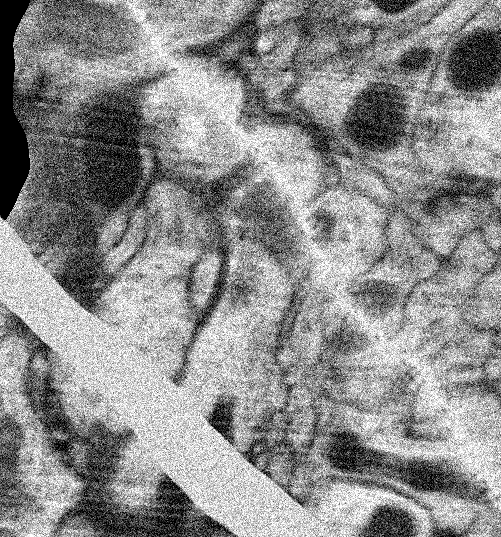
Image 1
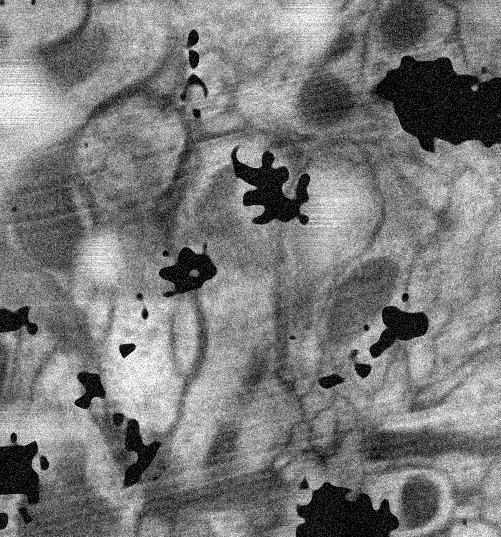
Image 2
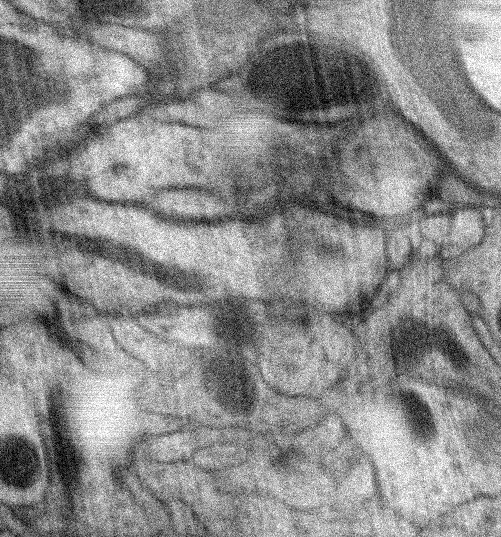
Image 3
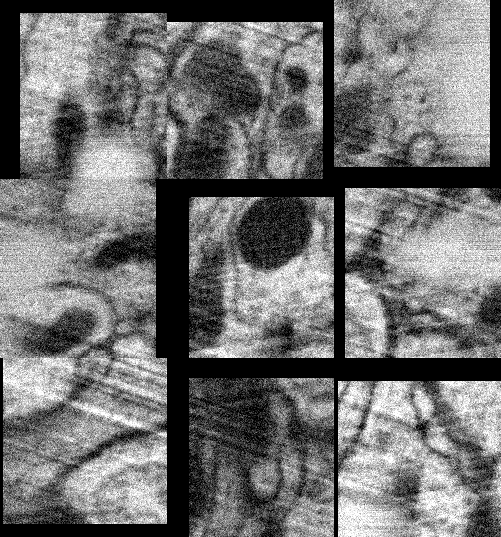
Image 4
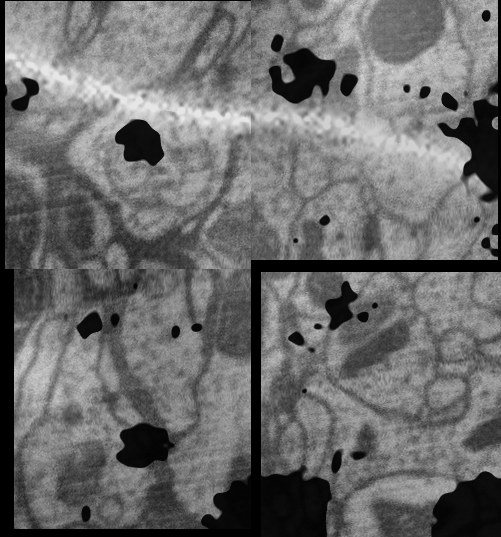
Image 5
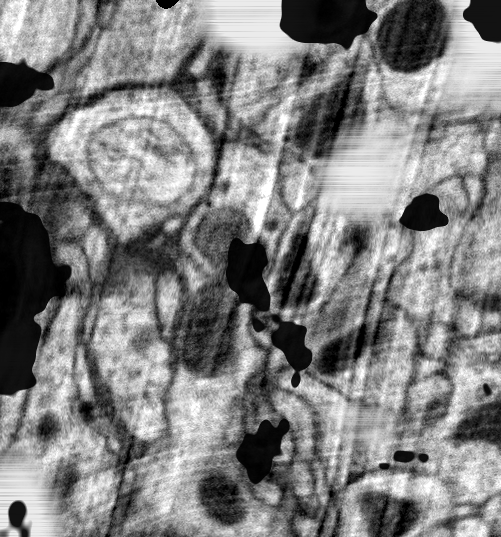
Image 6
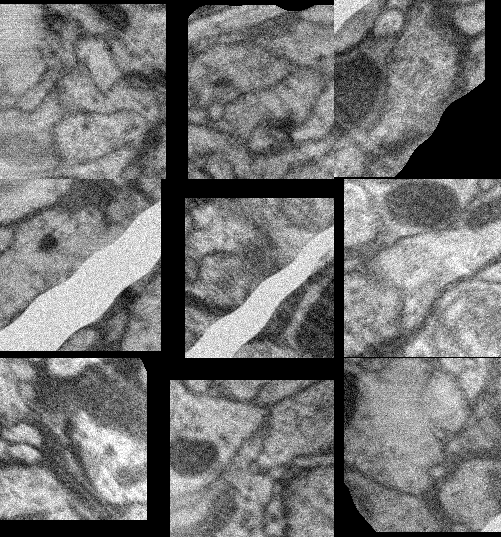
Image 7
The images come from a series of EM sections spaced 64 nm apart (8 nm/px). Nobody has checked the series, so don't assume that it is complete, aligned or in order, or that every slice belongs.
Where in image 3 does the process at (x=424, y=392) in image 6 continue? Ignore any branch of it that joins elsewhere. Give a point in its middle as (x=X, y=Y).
(x=172, y=447)

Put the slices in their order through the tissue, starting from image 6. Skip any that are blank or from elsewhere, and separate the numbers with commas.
6, 5, 4, 1, 2, 3, 7

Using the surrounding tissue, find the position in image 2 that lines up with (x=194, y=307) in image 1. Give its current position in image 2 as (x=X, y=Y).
(x=182, y=362)

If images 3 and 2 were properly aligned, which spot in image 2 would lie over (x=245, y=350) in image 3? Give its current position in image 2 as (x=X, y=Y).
(x=327, y=285)

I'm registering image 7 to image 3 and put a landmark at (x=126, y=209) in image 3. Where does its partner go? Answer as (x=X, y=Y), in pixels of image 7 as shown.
(x=23, y=216)

